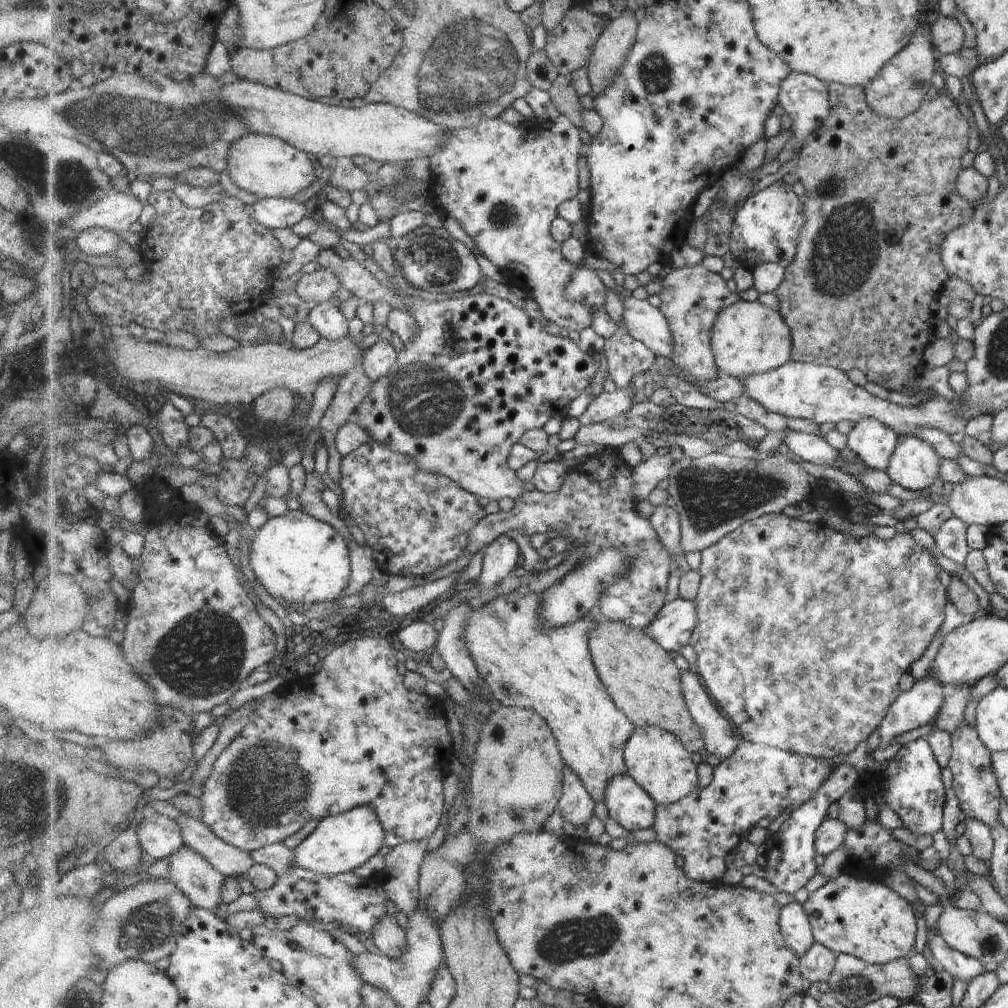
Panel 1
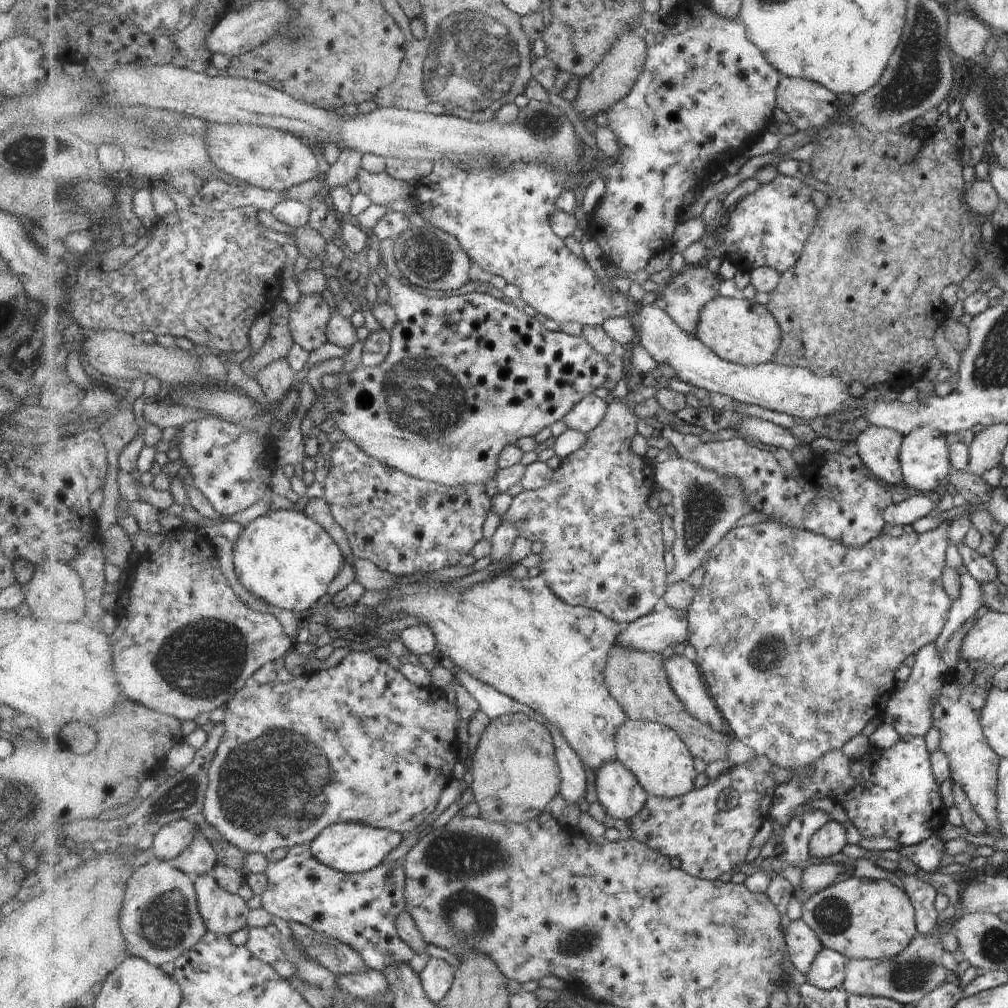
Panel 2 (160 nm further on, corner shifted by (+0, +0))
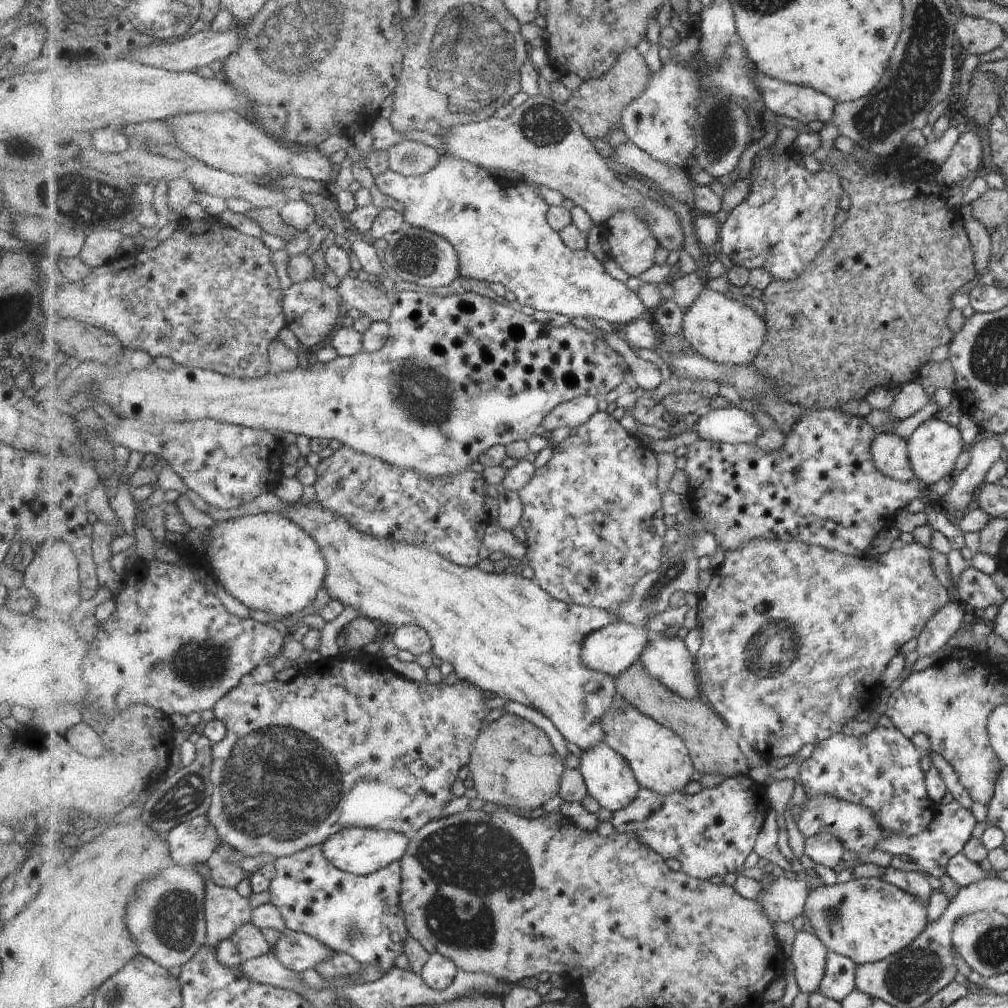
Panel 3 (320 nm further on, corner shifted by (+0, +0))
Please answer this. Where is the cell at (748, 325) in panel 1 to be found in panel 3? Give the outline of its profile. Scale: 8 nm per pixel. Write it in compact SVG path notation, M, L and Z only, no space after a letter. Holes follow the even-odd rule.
M703 289L697 300L684 314L684 338L693 350L716 363L729 365L752 364L764 345L768 326L765 317L757 316L757 310L745 306L711 289Z

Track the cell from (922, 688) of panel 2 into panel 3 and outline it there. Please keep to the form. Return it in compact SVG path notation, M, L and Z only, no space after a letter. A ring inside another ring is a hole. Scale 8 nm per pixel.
M959 601L943 603L925 622L916 638L918 658L930 655L949 640L961 623L967 608Z

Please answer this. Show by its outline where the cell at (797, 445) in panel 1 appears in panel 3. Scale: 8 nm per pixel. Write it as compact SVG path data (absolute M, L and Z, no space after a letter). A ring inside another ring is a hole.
M727 407L701 412L693 431L706 441L756 444L756 440L764 430L750 412Z

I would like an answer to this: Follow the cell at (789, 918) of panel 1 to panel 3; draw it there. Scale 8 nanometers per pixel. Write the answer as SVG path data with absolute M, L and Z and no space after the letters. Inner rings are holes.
M803 929L795 934L790 960L801 992L810 995L820 990L829 951L816 934Z

